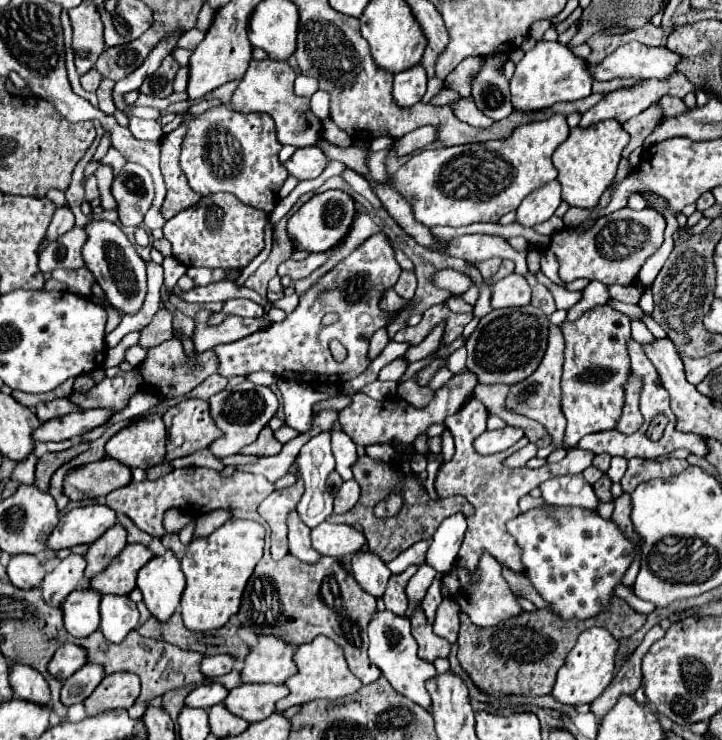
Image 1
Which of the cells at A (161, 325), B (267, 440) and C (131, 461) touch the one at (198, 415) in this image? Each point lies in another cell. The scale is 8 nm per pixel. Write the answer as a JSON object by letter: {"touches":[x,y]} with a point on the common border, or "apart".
{"A":"apart","B":"apart","C":{"touches":[165,436]}}

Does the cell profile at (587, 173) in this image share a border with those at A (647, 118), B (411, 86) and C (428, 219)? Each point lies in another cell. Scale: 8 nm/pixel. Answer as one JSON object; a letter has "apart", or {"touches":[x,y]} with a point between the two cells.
{"A":{"touches":[628,141]},"B":"apart","C":{"touches":[554,152]}}

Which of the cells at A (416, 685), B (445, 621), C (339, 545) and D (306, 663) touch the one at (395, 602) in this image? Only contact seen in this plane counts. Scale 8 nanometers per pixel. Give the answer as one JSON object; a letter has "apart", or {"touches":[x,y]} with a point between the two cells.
{"A":{"touches":[394,612]},"B":"apart","C":"apart","D":"apart"}

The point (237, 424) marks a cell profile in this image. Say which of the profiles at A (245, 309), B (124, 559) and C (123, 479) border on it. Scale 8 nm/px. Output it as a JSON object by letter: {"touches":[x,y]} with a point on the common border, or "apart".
{"A":"apart","B":"apart","C":"apart"}

